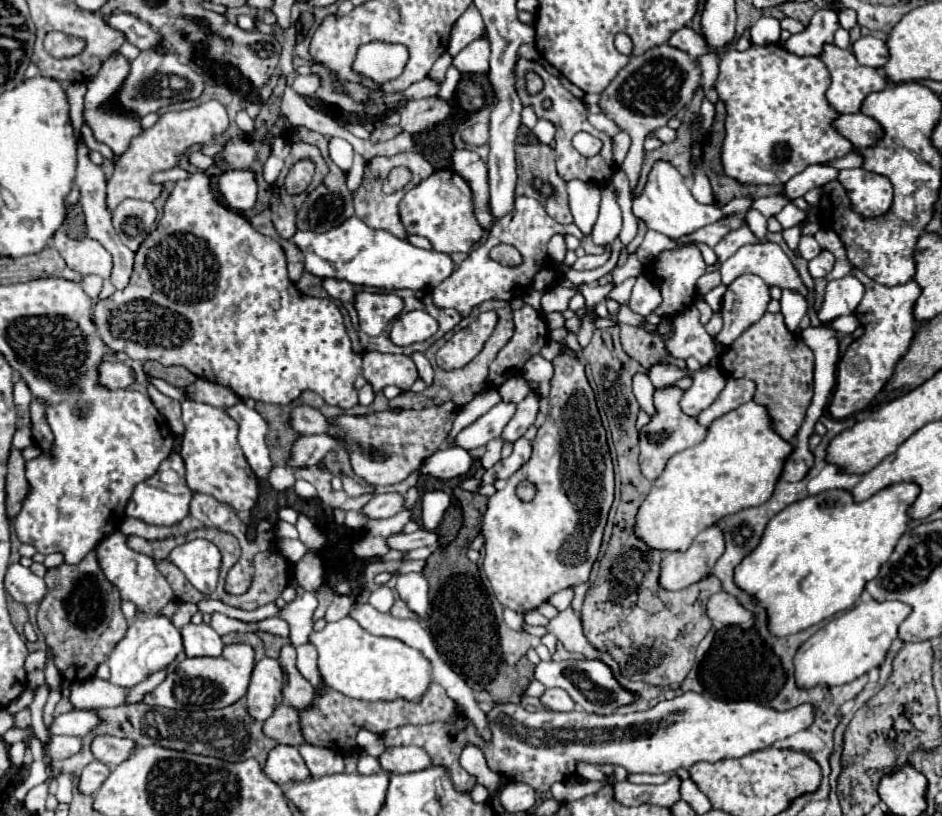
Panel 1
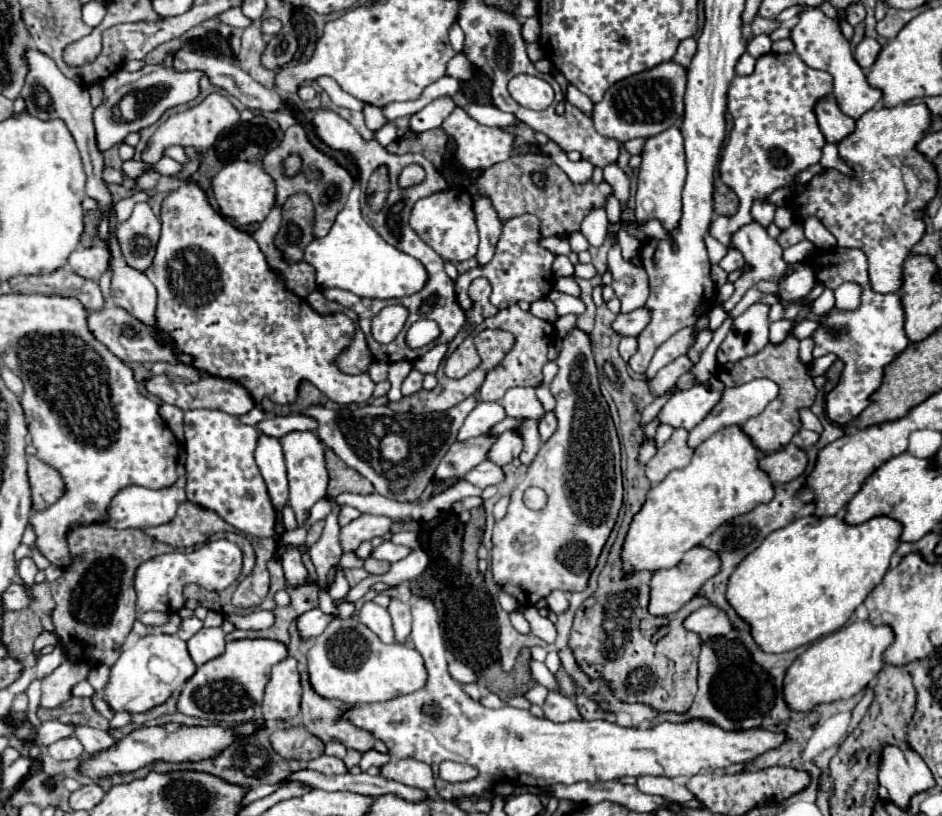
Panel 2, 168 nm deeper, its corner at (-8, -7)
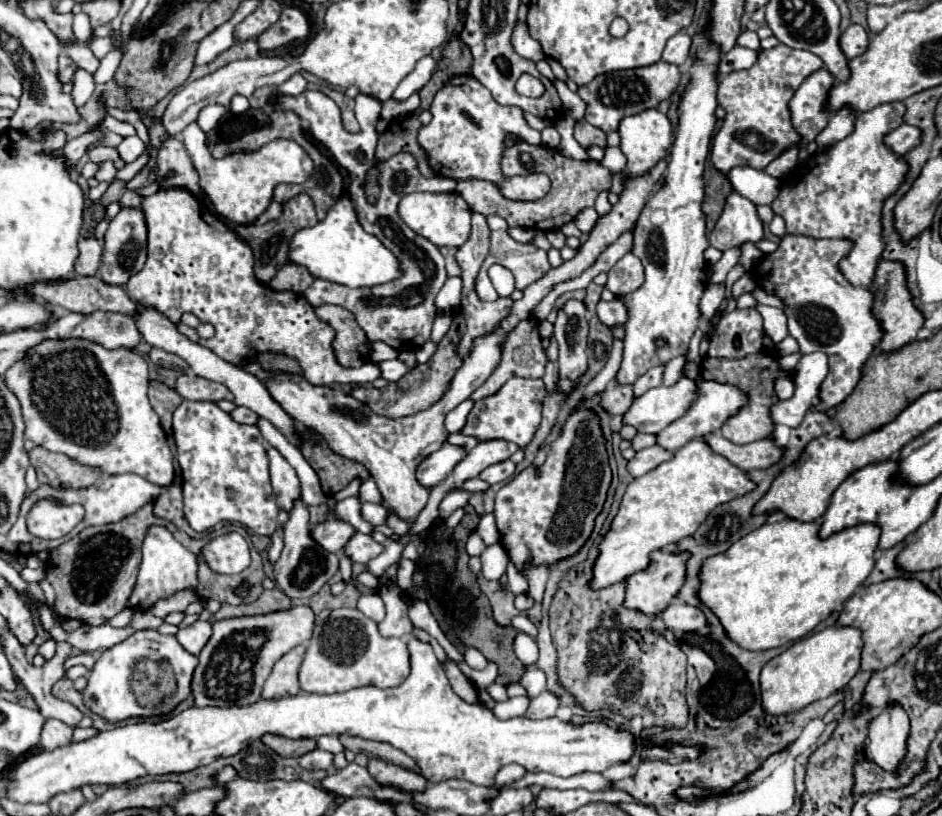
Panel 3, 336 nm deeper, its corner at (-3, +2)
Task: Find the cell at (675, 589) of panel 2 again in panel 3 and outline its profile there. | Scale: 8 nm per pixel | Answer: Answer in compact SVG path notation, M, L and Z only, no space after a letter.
M657 550L651 554L651 564L627 578L627 594L625 594L625 606L641 610L645 614L655 614L665 610L669 606L671 598L681 590L687 574L687 560L689 552L671 552L671 550Z

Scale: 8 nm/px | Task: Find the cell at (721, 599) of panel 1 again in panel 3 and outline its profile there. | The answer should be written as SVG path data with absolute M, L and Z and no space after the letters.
M669 604L659 618L669 630L681 630L681 632L697 632L697 634L709 634L711 626L703 614L701 608L689 606L689 604Z

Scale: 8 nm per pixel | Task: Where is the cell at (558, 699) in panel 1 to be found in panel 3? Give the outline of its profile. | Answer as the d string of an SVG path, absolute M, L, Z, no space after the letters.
M545 690L545 692L541 692L537 698L531 700L525 716L527 716L527 718L533 718L533 720L551 718L551 716L555 716L559 704L561 704L561 698L557 698L557 694L553 694L553 692Z

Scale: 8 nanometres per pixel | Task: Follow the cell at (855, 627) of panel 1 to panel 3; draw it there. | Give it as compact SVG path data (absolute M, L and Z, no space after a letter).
M839 624L797 640L783 654L769 660L761 670L763 708L775 716L789 714L845 688L861 668L861 646L861 630Z

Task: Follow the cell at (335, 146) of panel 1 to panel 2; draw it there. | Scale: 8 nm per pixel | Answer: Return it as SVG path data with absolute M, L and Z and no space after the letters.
M356 183L344 209L338 213L326 237L314 239L304 249L304 261L316 269L320 289L338 287L358 297L394 299L420 291L426 283L426 269L418 259L390 247L360 215L360 185Z

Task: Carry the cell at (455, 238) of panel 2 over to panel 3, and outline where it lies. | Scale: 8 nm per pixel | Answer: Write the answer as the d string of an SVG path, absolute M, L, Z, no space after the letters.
M417 192L409 194L399 204L399 216L403 222L417 232L419 236L427 238L435 246L461 246L467 242L471 234L471 208L457 192L449 194L429 194L429 192Z

